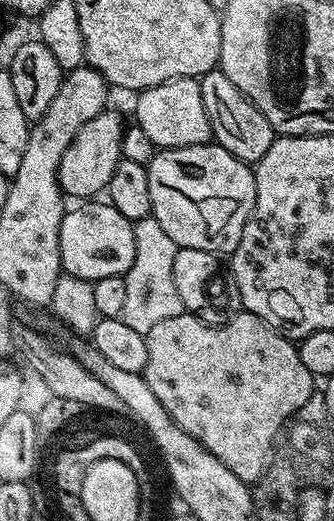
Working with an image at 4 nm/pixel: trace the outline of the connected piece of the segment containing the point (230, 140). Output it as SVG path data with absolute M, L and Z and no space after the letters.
M215 69L201 76L200 97L204 97L204 113L208 113L213 142L251 165L268 153L276 137L273 125L248 97L244 97L244 93L240 93L240 89L236 89L236 85L232 85L232 81L228 81L222 70Z

